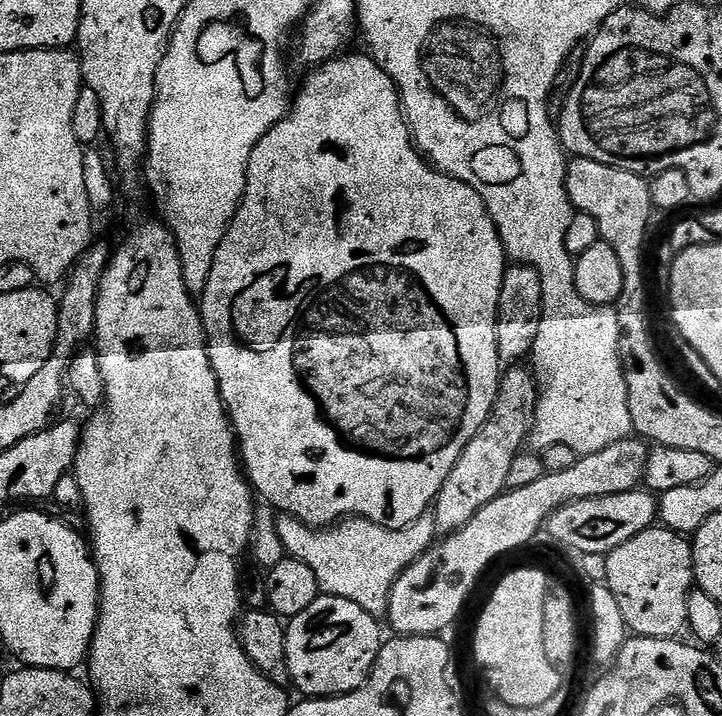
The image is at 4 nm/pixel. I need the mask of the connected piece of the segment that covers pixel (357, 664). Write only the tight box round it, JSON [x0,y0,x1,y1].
[286,596,381,698]

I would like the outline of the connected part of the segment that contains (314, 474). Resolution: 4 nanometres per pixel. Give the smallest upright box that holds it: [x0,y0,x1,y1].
[198,54,506,528]

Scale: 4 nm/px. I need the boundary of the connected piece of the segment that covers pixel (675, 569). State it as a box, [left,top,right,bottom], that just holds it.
[605,526,696,640]

